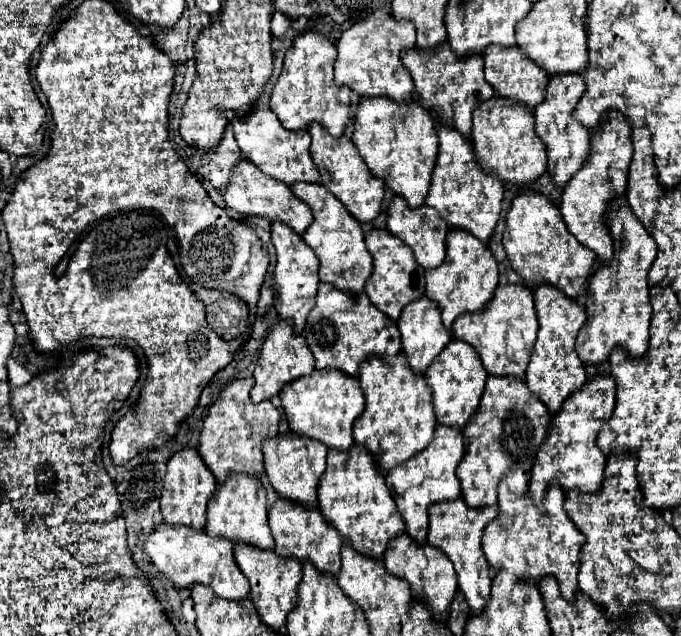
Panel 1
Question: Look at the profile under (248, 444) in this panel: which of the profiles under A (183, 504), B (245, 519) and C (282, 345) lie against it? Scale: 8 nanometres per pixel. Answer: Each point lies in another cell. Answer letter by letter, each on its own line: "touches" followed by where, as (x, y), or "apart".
A: touches (206, 465)
B: touches (239, 473)
C: touches (250, 395)

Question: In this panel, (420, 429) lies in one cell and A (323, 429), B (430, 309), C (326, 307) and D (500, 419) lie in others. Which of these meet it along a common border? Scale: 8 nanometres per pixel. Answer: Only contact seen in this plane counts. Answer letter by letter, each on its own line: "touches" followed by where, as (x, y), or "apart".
A: touches (363, 408)
B: touches (409, 364)
C: touches (376, 357)
D: apart

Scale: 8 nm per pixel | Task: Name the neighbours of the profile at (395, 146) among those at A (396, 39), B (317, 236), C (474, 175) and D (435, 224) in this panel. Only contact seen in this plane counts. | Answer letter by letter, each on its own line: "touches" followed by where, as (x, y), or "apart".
A: touches (388, 98)
B: apart
C: touches (435, 160)
D: touches (408, 203)

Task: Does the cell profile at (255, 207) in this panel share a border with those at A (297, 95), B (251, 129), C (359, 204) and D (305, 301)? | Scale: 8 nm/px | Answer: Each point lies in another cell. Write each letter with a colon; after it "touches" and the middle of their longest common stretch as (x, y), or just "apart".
A: apart
B: touches (265, 172)
C: apart
D: touches (286, 226)

